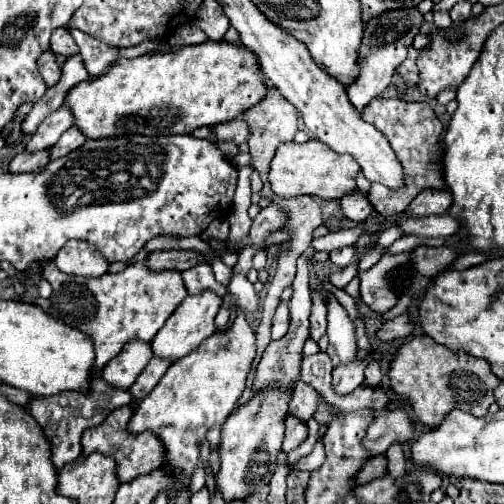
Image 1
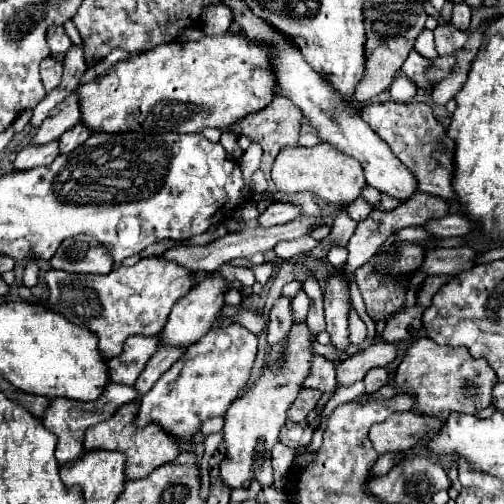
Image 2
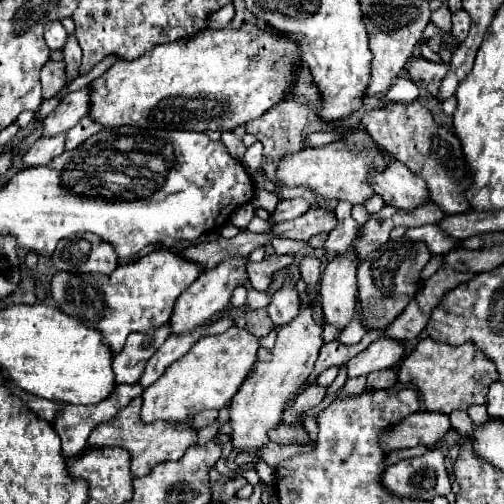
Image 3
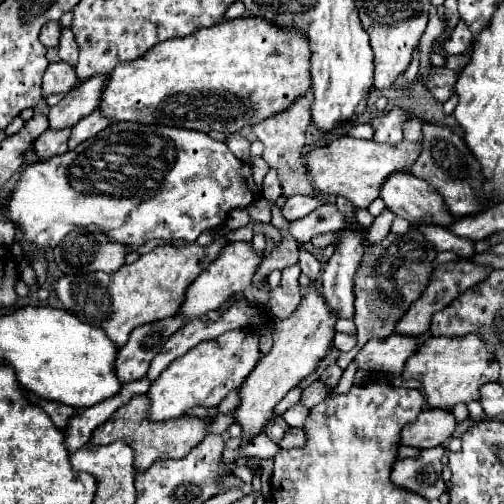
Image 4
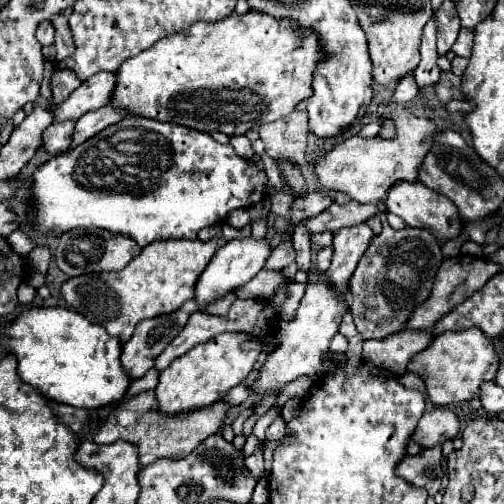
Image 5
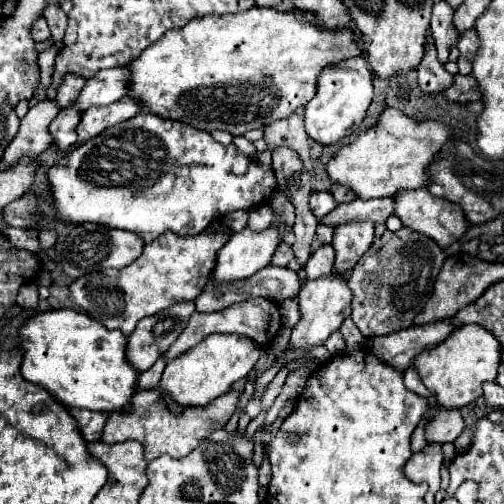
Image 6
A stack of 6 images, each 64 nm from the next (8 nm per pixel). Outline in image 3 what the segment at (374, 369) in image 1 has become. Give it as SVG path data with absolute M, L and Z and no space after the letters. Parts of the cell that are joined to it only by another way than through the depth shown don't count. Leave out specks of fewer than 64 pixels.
M392 368L370 372L366 380L366 390L380 390L380 388L390 388L396 384L396 374Z

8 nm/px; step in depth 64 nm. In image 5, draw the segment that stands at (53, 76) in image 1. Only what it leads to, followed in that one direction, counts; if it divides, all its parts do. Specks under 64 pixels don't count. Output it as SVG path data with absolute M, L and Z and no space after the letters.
M54 68L50 78L50 88L54 94L54 104L60 104L60 100L66 100L70 92L74 92L82 82L78 80L76 72L70 68Z

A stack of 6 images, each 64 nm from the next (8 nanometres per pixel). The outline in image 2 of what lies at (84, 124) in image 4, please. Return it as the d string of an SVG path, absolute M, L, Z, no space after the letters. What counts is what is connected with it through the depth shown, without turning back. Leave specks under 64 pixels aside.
M76 124L74 128L70 128L68 132L64 132L60 136L60 154L66 154L66 152L72 152L76 146L84 144L86 140L90 138L90 132L88 128L84 128L84 124Z

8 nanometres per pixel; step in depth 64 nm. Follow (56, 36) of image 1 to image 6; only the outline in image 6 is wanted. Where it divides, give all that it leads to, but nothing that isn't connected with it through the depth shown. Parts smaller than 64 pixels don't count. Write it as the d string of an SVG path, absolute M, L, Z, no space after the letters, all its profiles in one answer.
M46 18L36 20L36 24L32 26L32 36L34 36L36 42L46 42L46 40L50 40L50 28L48 28Z

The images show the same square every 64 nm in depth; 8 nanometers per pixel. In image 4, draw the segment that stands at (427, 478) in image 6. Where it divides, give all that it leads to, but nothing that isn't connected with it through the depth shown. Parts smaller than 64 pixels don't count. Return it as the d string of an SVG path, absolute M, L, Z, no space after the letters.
M436 446L430 450L422 450L420 454L424 456L396 460L390 472L390 480L394 486L420 494L426 500L440 498L446 492L446 484L442 478L444 448Z

